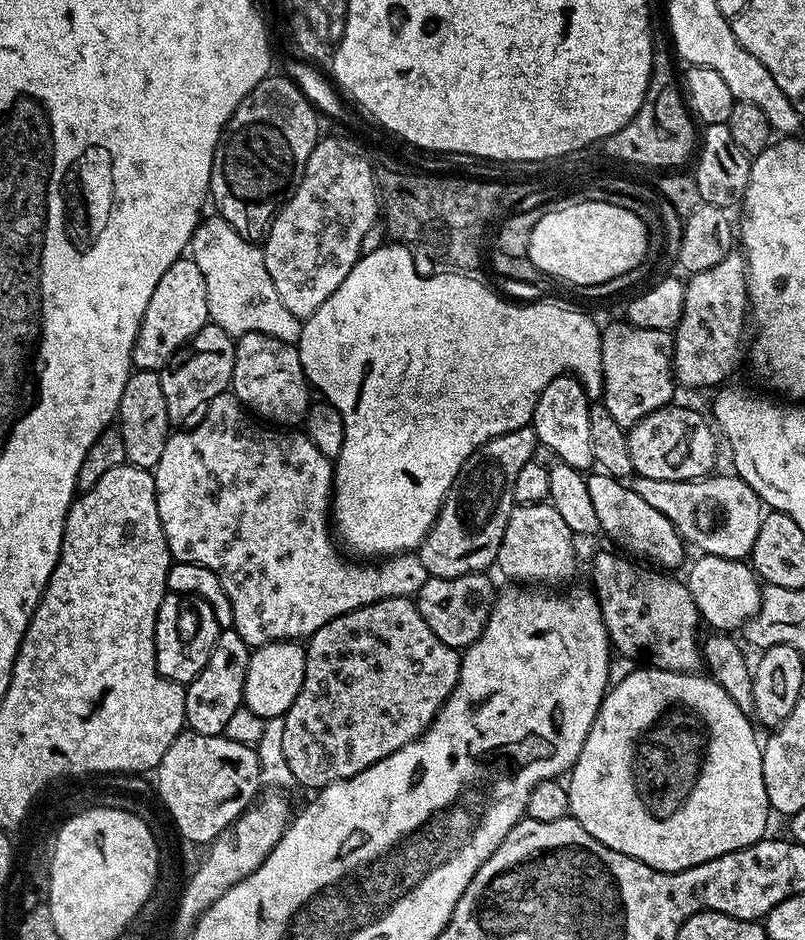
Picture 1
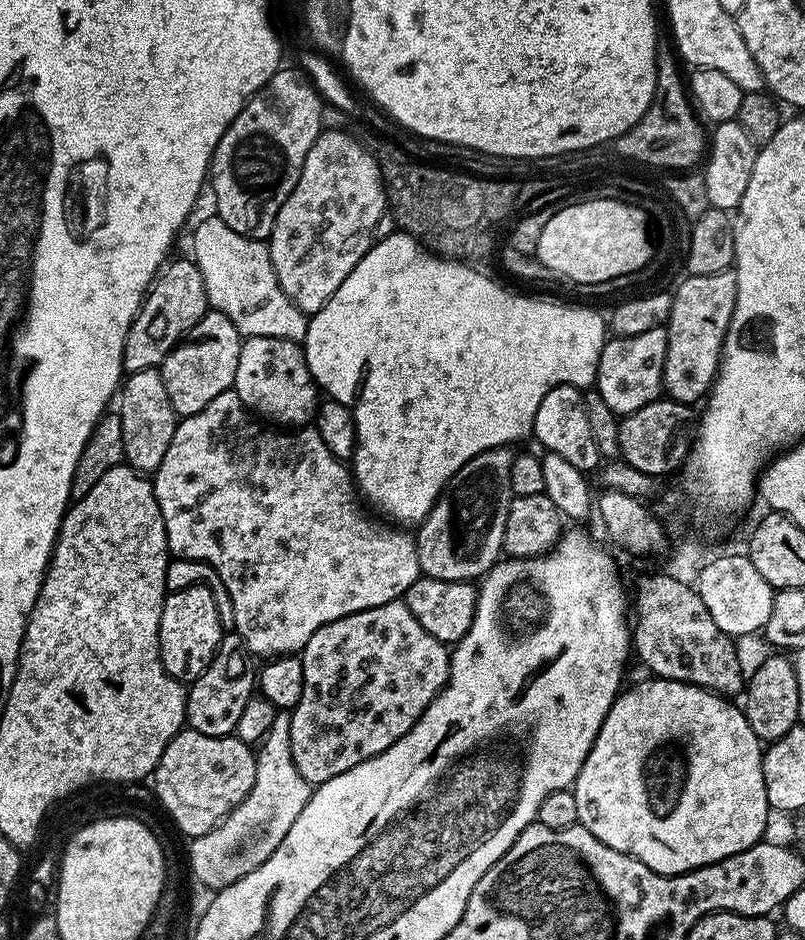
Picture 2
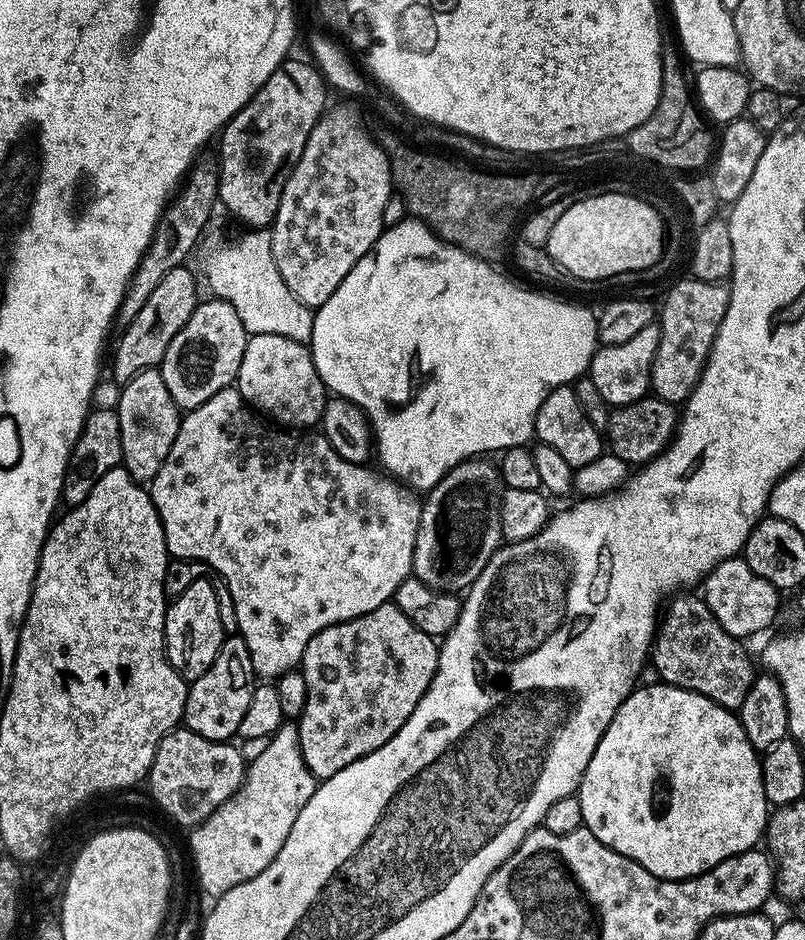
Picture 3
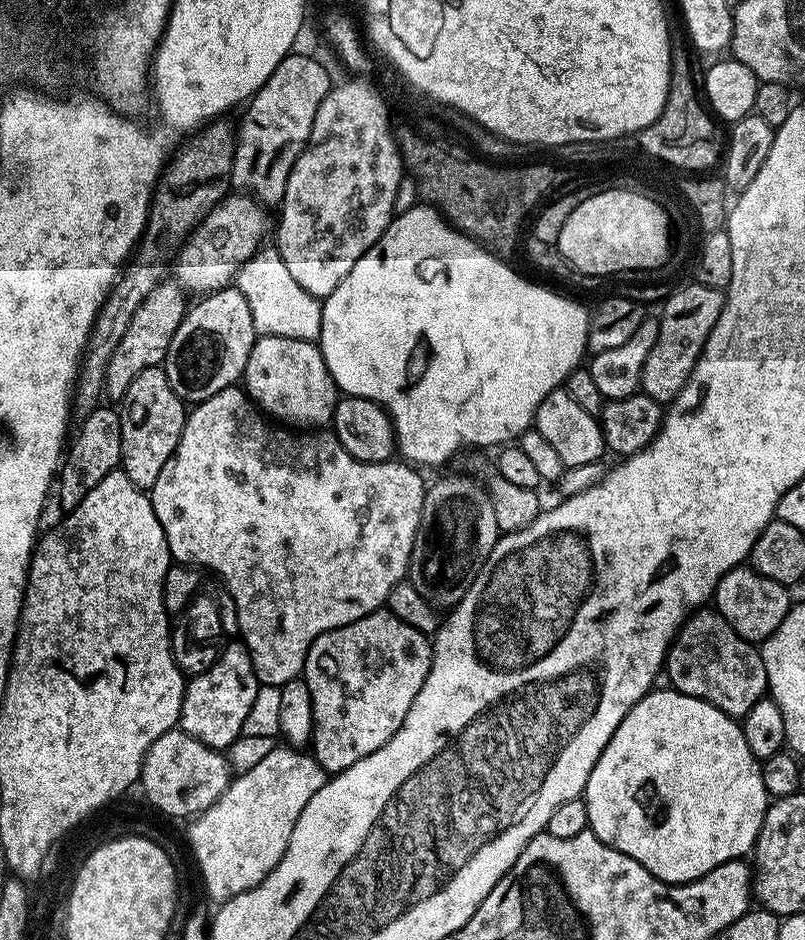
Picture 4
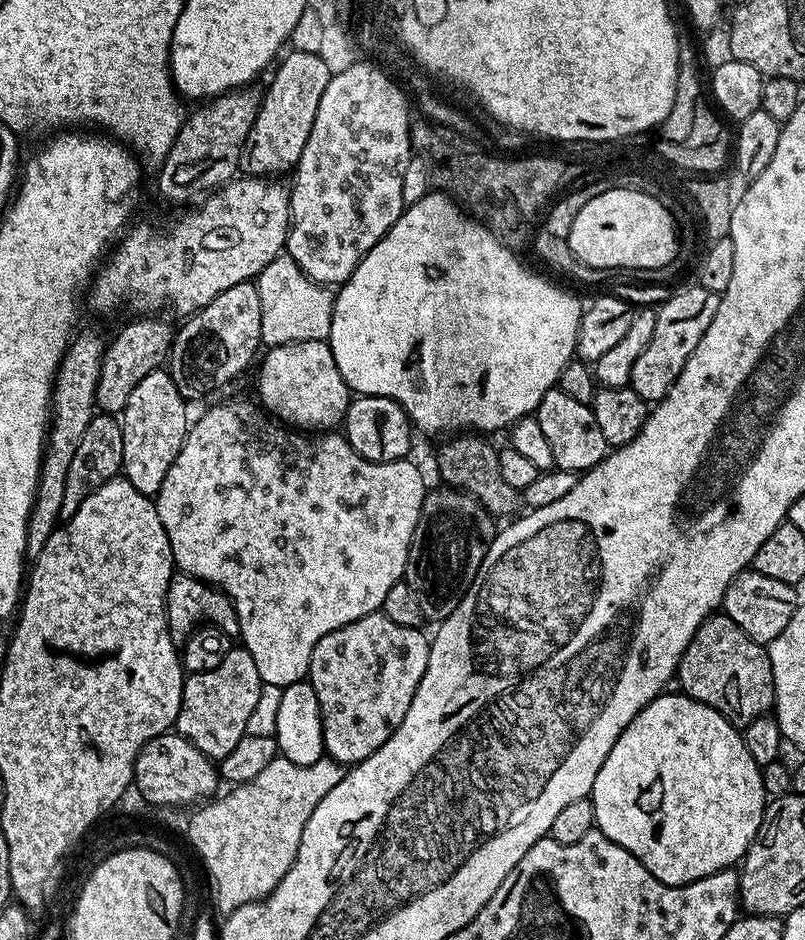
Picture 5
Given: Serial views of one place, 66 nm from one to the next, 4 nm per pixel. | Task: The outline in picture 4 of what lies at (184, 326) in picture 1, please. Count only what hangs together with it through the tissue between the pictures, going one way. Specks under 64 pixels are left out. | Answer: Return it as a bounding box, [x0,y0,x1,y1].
[104,282,186,402]

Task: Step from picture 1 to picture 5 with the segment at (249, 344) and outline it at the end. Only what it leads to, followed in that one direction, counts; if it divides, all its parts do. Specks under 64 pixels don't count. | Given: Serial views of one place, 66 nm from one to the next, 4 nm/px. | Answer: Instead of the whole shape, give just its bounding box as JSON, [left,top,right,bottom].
[256,340,350,434]

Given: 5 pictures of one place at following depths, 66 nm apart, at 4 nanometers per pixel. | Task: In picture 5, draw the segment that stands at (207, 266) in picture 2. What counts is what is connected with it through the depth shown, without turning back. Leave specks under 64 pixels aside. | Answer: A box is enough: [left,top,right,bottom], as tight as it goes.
[254,256,333,345]

